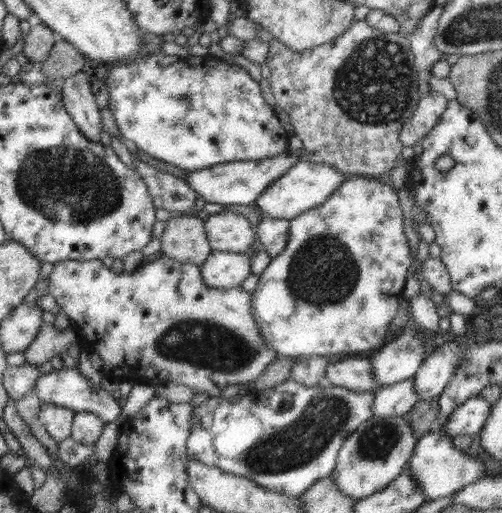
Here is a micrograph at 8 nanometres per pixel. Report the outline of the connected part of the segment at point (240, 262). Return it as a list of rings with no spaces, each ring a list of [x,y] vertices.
[[[212,250],[200,266],[204,283],[223,290],[238,287],[251,274],[246,254]]]

